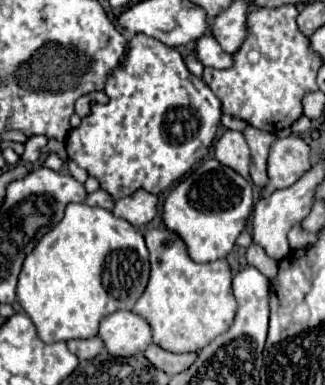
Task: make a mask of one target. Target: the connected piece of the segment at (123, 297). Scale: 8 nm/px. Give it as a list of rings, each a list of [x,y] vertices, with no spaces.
[[[84,202],[68,204],[64,218],[48,234],[44,234],[36,248],[26,256],[18,278],[16,298],[46,344],[62,340],[66,342],[72,338],[94,338],[98,334],[98,324],[102,318],[116,310],[134,308],[136,300],[146,288],[148,272],[148,250],[138,228],[104,208],[88,206]]]

